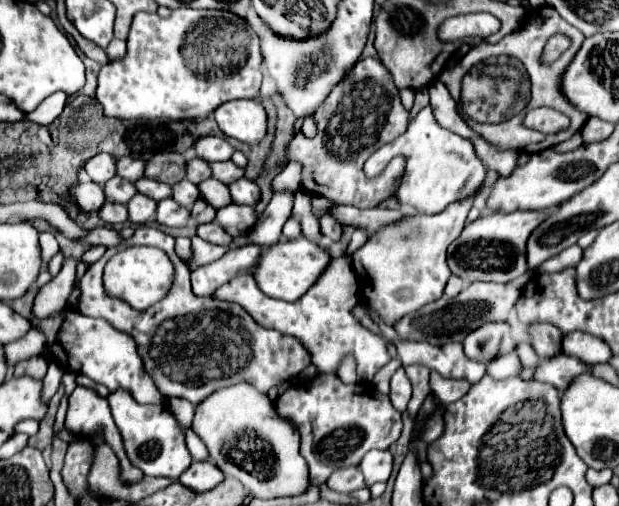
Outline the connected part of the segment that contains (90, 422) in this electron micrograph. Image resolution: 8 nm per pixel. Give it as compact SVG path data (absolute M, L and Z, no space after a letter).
M77 386L73 390L73 394L69 396L69 410L67 410L65 426L77 436L91 436L97 430L103 430L105 442L113 448L113 452L117 454L121 462L123 480L139 482L143 478L143 472L127 460L127 454L123 450L123 440L109 412L109 404L97 392L83 388L83 386Z

